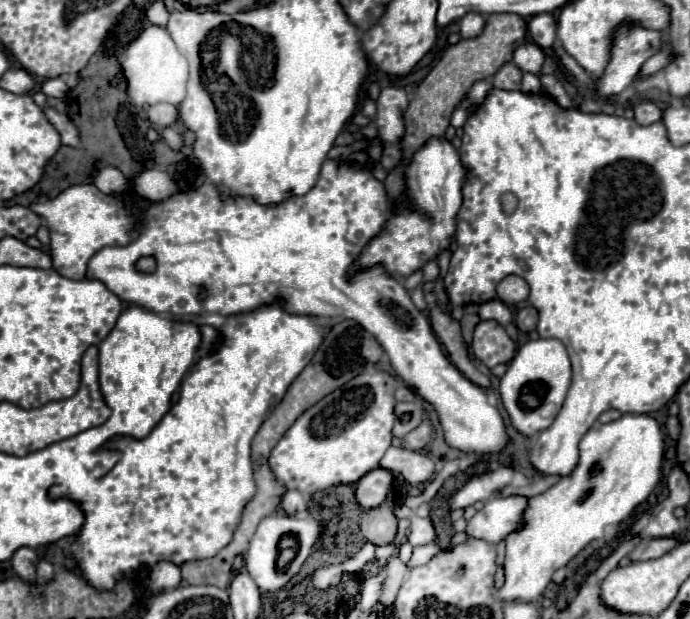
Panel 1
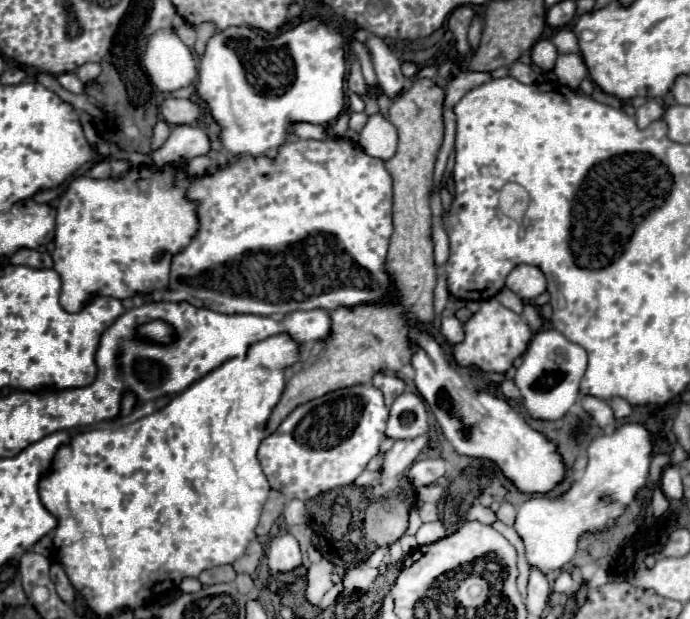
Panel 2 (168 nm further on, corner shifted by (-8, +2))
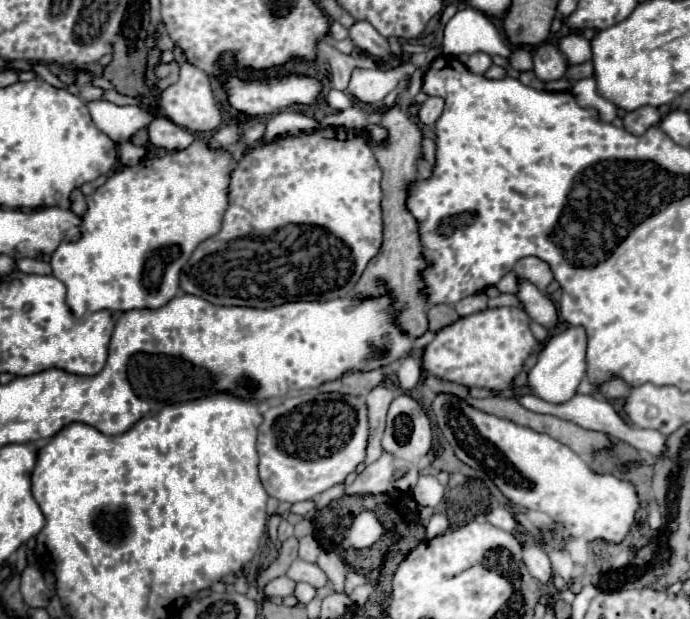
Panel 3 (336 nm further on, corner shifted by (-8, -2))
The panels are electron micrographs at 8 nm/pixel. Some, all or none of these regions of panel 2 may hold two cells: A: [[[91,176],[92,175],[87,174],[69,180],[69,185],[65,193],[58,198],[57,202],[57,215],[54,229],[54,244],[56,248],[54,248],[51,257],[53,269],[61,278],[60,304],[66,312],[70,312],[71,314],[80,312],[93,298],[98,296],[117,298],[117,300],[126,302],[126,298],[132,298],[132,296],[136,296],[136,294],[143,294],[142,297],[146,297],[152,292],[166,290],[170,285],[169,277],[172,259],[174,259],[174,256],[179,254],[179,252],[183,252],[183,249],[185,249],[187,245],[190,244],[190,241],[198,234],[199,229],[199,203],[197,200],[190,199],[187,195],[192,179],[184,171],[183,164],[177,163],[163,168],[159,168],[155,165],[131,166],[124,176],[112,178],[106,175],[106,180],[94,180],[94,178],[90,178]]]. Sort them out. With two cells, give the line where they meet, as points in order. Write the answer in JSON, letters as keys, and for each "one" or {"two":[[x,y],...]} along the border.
{"A":"one"}

